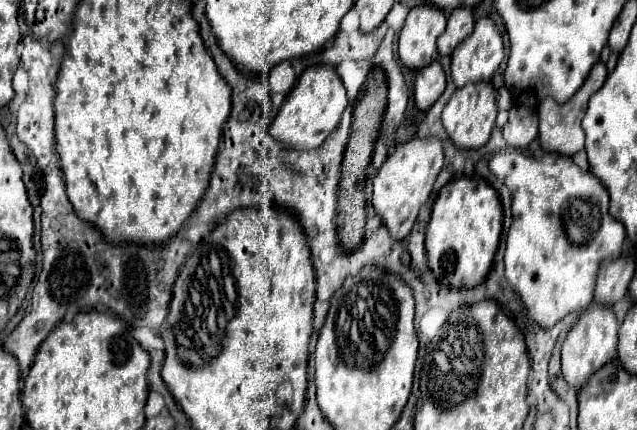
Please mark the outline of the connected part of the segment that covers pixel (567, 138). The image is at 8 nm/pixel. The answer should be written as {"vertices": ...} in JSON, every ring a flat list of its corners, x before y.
{"vertices":[[595,65,591,69,591,73,587,75,585,83,581,85,581,89,563,105,559,105,557,101,551,101,551,97,545,97,539,105,537,105,537,111,539,111,539,141,541,141,541,147,543,151,555,151,555,153,561,153,561,155,575,155,577,151,583,149,583,143,585,143,585,135,581,133,581,117,585,115,585,109,587,109,587,103,589,103,589,97,605,83,605,77,607,77,607,69,605,65]]}

